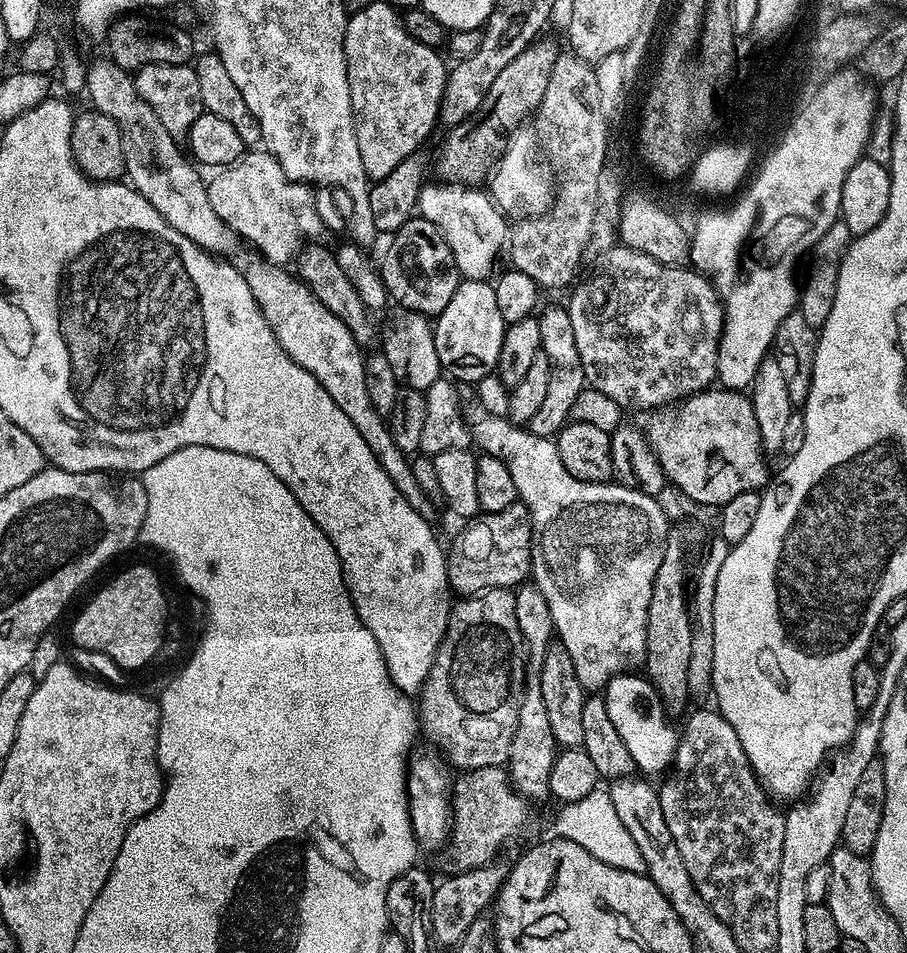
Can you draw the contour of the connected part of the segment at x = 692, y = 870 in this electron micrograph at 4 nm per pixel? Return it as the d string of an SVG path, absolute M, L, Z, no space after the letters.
M709 708L698 709L682 728L674 767L667 773L668 781L659 785L658 791L666 826L670 826L670 838L674 838L678 854L682 854L682 862L686 862L694 886L704 888L702 898L707 904L716 904L720 884L728 884L728 896L748 896L748 880L772 880L772 876L778 876L776 860L782 862L785 813L772 805L773 797L746 758L746 750L742 750L734 726L726 722L720 711Z

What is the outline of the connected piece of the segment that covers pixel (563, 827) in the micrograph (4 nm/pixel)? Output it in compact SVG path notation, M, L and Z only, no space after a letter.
M597 790L586 794L586 798L578 798L578 802L563 805L556 816L555 835L562 840L578 842L582 850L590 850L594 858L606 862L606 866L614 866L627 872L644 872L642 850L638 850L634 838L630 838L630 830L622 826L618 814L614 814L614 806L610 802L610 794L606 790Z

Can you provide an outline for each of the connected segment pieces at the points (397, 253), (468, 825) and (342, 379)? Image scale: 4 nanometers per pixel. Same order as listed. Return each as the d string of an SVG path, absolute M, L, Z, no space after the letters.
M413 218L399 228L391 237L392 245L384 252L384 261L379 261L380 277L389 297L399 307L421 312L435 318L454 298L462 279L454 254L438 226L423 218Z
M503 767L473 768L460 774L450 792L452 822L450 844L461 852L460 860L465 869L484 868L524 828L528 820L529 801L512 786Z
M251 255L244 261L239 261L240 273L246 278L250 294L254 294L266 322L272 327L274 338L280 343L284 353L295 364L314 374L314 378L318 378L330 398L338 402L346 418L354 422L354 430L362 434L366 446L370 446L374 458L378 458L390 482L394 482L396 489L410 502L410 506L414 506L414 510L418 510L418 514L422 514L424 520L431 521L434 506L426 498L426 494L422 494L422 486L418 486L418 481L414 478L411 459L405 452L398 450L398 446L394 446L387 419L380 416L378 410L374 410L374 402L370 402L366 394L366 356L365 353L360 353L363 352L362 346L354 338L354 334L350 334L346 322L330 314L330 310L326 310L326 306L318 302L318 298L308 289L307 284L293 273L292 277L285 267L270 264L259 255Z

